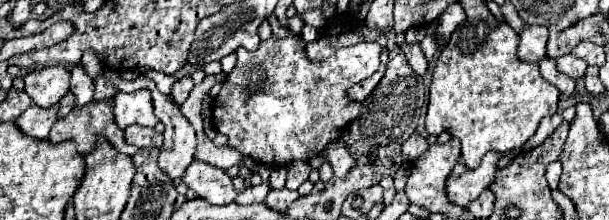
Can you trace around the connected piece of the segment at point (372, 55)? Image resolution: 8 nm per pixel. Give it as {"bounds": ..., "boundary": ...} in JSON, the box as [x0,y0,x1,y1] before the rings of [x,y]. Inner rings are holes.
{"bounds":[213,33,381,167],"boundary":[[[291,33],[283,39],[267,39],[255,51],[237,49],[237,65],[223,81],[219,95],[213,101],[213,125],[229,137],[229,145],[239,153],[253,157],[257,163],[285,167],[291,161],[309,161],[325,149],[325,145],[341,135],[341,131],[359,115],[361,103],[351,101],[345,93],[351,85],[373,75],[379,67],[381,47],[377,43],[359,43],[339,49],[325,61],[309,61],[305,43]]]}

